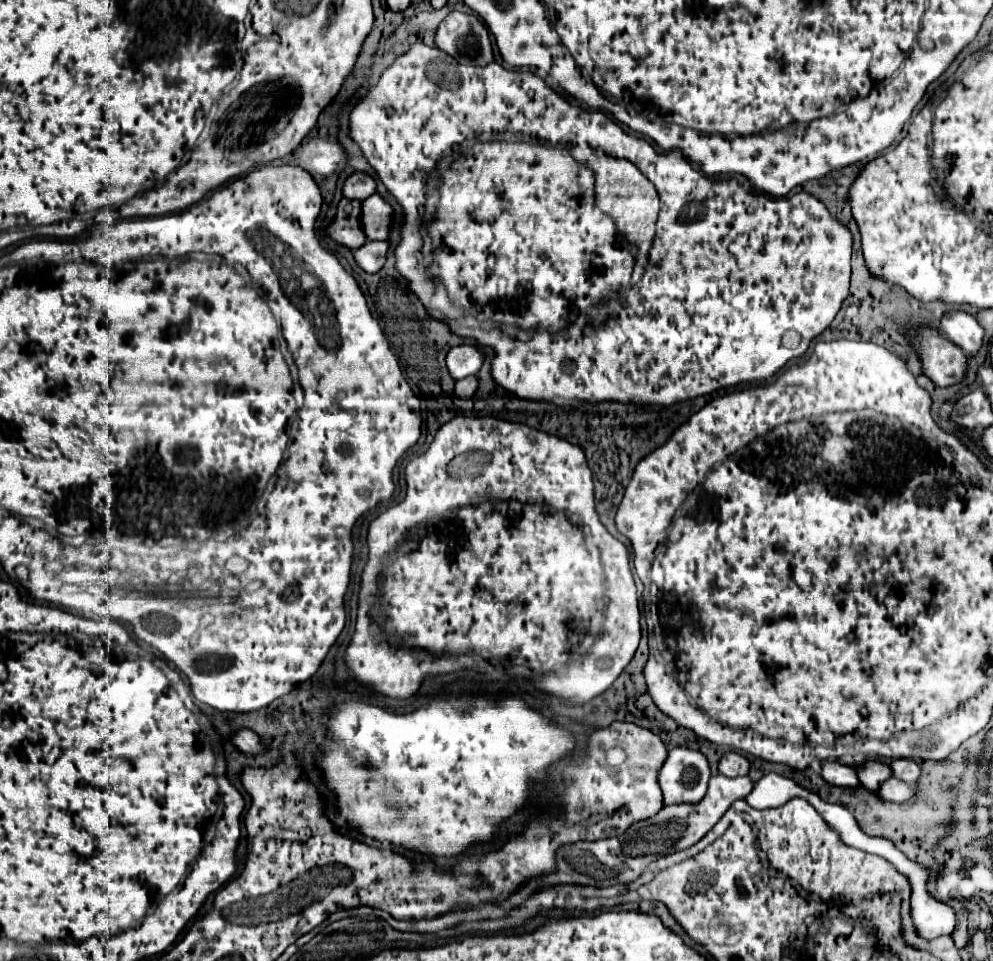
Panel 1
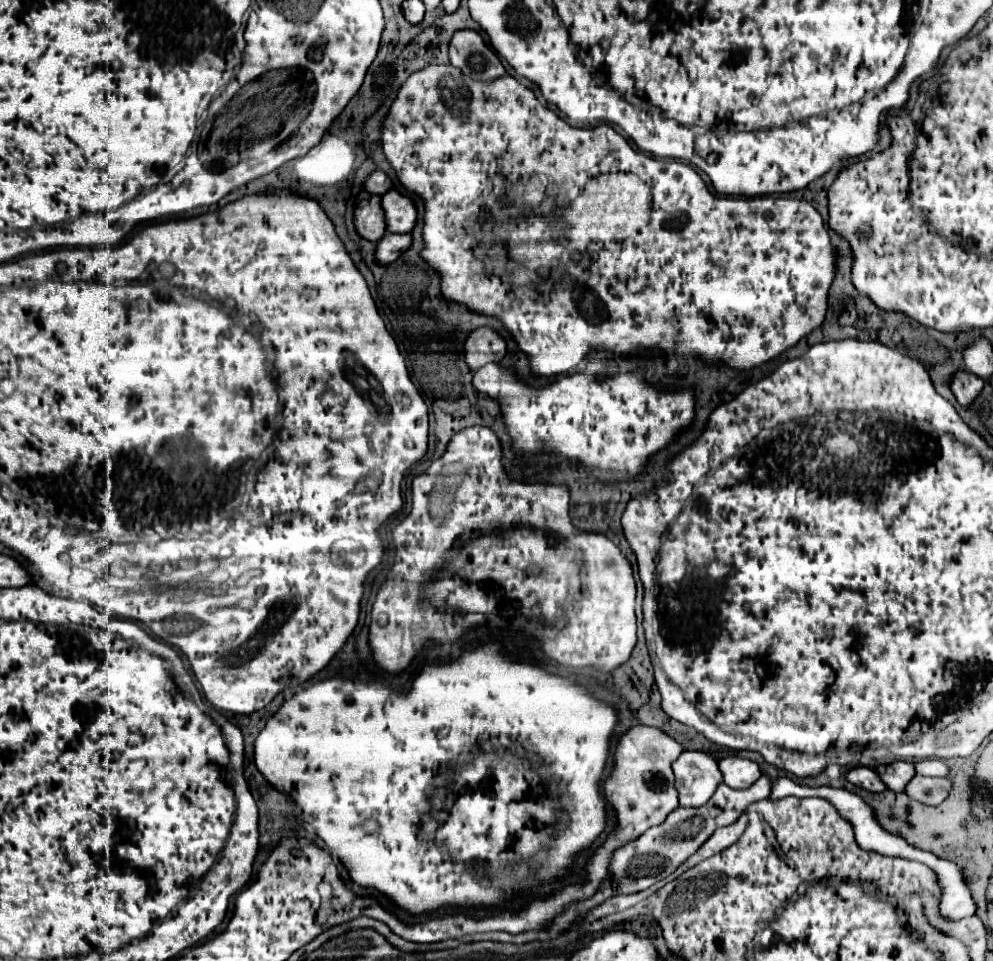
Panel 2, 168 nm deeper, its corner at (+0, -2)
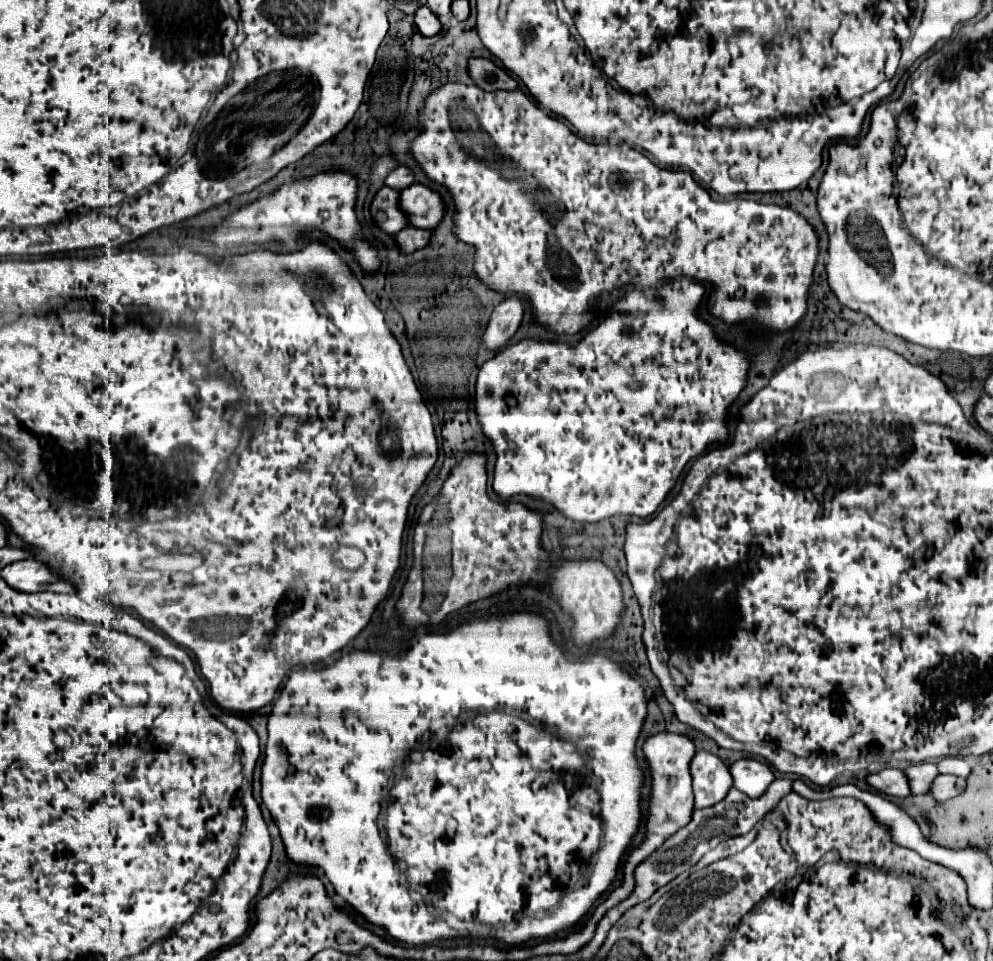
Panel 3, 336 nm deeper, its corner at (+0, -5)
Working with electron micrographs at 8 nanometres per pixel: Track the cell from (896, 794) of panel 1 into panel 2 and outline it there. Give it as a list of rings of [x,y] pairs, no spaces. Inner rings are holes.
[[[916,776],[908,784],[906,794],[916,798],[922,804],[938,806],[942,804],[952,790],[952,780],[950,778],[928,778],[928,776]]]

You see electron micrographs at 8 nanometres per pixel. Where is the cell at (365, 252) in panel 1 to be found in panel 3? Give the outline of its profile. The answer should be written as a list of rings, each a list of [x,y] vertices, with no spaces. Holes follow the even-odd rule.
[[[404,227],[400,233],[394,235],[394,241],[400,249],[400,253],[414,253],[422,247],[426,247],[428,239],[430,239],[430,233],[432,231],[426,231],[426,229],[416,229],[416,227]]]

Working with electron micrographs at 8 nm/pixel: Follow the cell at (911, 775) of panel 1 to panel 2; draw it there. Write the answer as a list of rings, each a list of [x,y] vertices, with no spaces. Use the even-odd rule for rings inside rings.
[[[930,758],[930,760],[918,760],[916,772],[922,776],[948,776],[950,768],[944,764],[944,760]]]

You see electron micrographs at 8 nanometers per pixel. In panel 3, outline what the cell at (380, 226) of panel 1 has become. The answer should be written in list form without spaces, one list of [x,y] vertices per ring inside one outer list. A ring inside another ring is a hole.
[[[418,183],[400,191],[398,205],[408,217],[408,225],[418,229],[434,229],[444,217],[444,203],[440,195]]]

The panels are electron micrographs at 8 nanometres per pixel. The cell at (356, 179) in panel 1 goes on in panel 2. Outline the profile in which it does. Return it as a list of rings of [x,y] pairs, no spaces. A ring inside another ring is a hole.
[[[376,170],[376,172],[372,172],[370,176],[368,176],[368,180],[364,182],[364,188],[368,190],[368,192],[372,192],[372,194],[386,194],[386,190],[390,190],[392,188],[392,180],[388,178],[388,174],[386,172],[382,172],[382,170]]]

